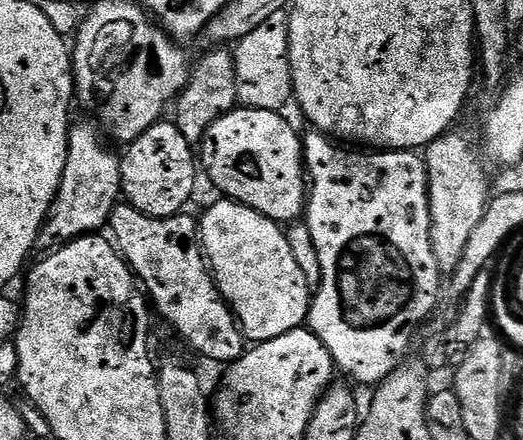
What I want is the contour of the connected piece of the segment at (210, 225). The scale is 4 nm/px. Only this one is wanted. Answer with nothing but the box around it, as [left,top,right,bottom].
[197,199,313,343]

